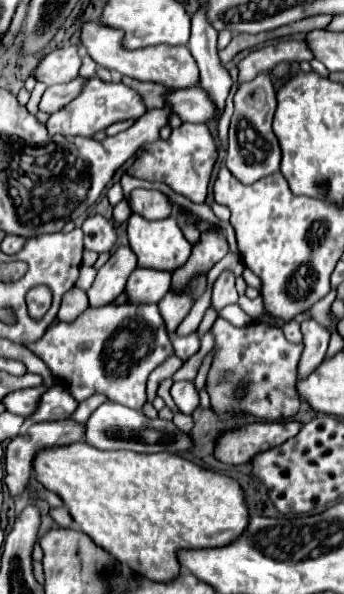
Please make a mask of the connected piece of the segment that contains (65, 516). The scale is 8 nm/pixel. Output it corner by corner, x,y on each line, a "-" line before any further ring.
56,508
56,510
50,510
50,516
56,520
56,524
58,526
62,526
62,528
72,528
72,524
74,524
74,520
70,518
70,512
66,510
66,508

